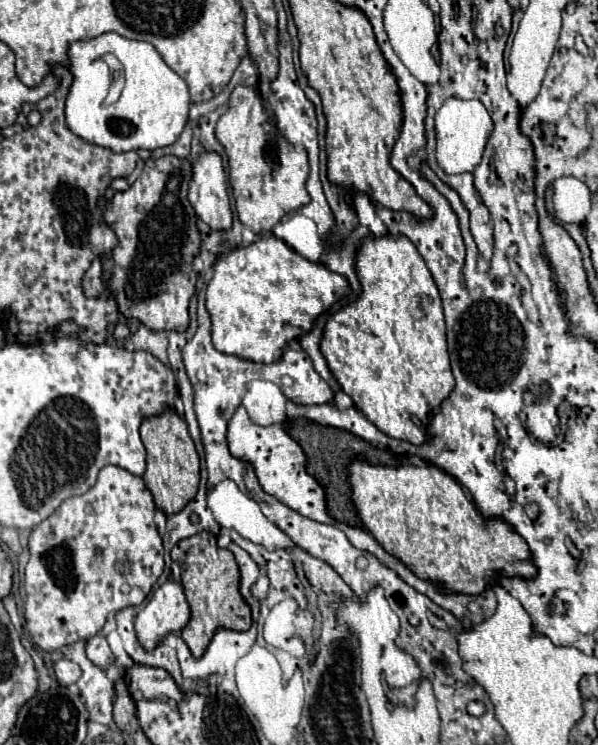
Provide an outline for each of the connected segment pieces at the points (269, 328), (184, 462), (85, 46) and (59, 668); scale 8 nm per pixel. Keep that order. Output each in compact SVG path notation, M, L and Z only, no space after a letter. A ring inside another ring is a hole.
M260 235L256 243L244 249L230 249L214 263L214 275L206 291L206 307L212 317L212 343L218 351L228 355L246 357L258 363L276 363L282 357L284 347L302 337L302 333L310 333L314 321L346 295L350 295L346 277L330 271L322 263L306 261L274 235Z
M168 411L164 415L144 419L140 425L140 437L148 453L148 467L142 479L154 495L156 509L160 509L164 515L174 515L182 511L196 495L200 481L200 459L190 439L188 425L176 411Z
M104 33L90 41L76 41L68 49L74 83L66 99L66 123L72 133L88 143L108 147L112 151L130 149L158 149L172 145L186 121L190 109L188 87L158 55L158 51L146 41L124 39L118 33ZM114 53L124 67L126 85L120 99L114 105L104 105L110 91L110 71L102 57Z
M70 659L56 661L54 671L56 671L56 677L62 685L72 685L82 675L82 669L78 669L78 665L74 665L74 661L70 661Z

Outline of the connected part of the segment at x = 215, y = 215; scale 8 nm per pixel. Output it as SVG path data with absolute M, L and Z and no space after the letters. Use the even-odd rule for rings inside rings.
M204 153L194 163L188 199L196 215L214 231L232 229L232 209L226 189L222 159L216 153Z

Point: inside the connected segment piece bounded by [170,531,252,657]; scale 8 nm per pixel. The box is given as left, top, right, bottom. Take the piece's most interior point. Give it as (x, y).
(210, 576)

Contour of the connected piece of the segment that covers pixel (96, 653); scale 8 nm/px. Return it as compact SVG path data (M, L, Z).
M98 635L90 637L86 641L86 655L100 669L108 669L112 665L112 659L114 659L114 655L112 655L112 651L108 647L106 637L98 637Z

